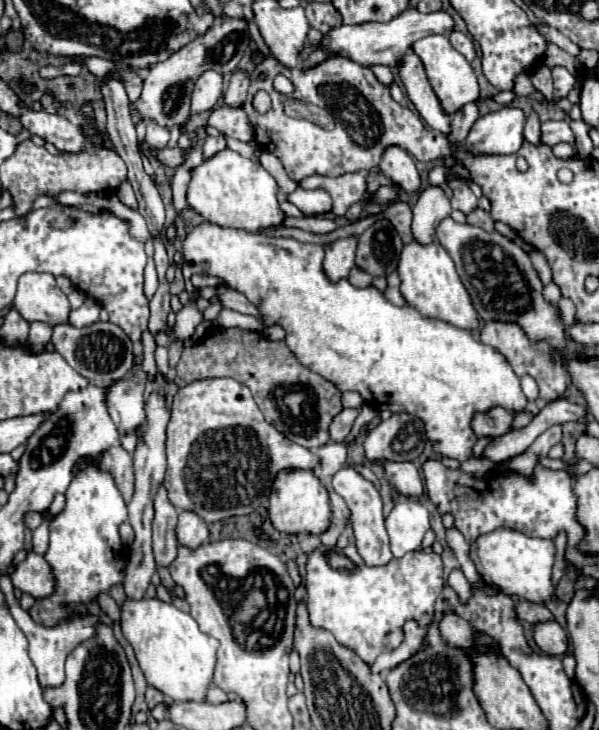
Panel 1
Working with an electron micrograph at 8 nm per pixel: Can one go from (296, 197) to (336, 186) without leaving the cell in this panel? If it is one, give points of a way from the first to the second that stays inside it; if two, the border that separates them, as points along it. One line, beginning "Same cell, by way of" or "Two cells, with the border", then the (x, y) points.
Two cells, with the border (299, 186), (307, 190), (323, 189), (324, 191), (326, 191), (326, 193), (329, 193), (333, 201), (332, 210)

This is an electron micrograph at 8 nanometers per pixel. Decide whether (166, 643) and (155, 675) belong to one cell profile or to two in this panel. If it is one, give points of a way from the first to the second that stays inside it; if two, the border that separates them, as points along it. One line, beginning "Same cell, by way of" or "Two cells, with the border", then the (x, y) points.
Same cell, by way of (159, 659)

